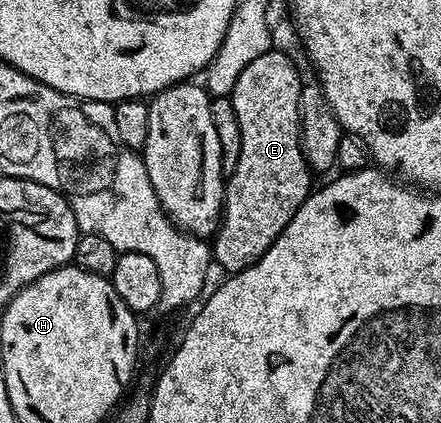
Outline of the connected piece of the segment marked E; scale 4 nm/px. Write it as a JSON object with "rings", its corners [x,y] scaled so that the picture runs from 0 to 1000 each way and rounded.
{"rings":[[[617,116],[592,125],[537,182],[537,201],[519,227],[528,248],[528,267],[537,267],[537,296],[546,296],[546,371],[537,371],[537,400],[510,433],[510,478],[506,513],[497,544],[483,558],[483,612],[508,631],[508,643],[531,645],[546,636],[565,636],[601,596],[619,570],[655,532],[655,522],[673,504],[710,449],[705,421],[710,407],[698,395],[683,343],[683,296],[678,293],[678,241],[689,189],[678,187],[678,168],[669,149],[642,121]]]}

